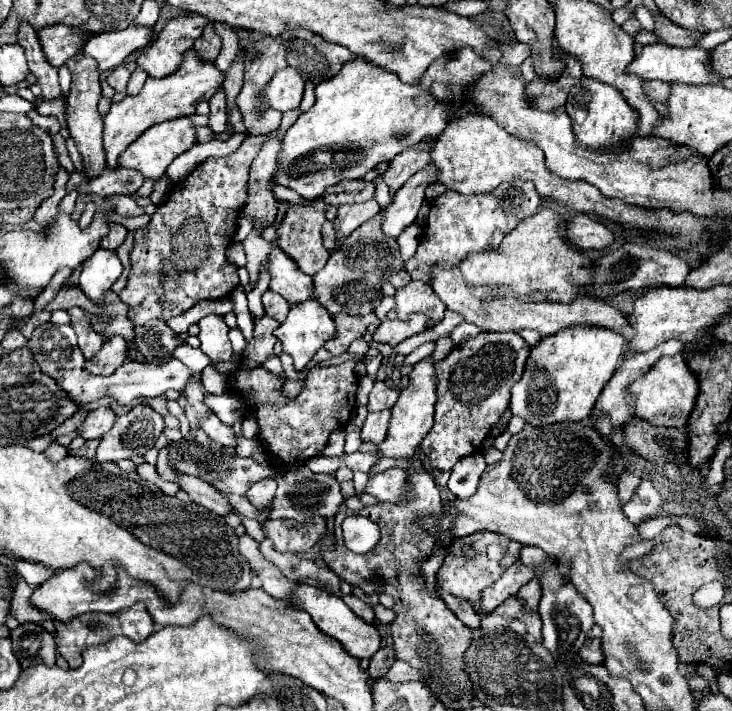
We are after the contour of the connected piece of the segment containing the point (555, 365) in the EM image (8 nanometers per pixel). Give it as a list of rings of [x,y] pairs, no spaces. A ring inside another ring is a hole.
[[[564,328],[556,336],[542,338],[530,348],[524,376],[512,388],[510,412],[522,416],[532,426],[554,422],[580,422],[588,418],[602,388],[612,378],[624,352],[624,336],[612,328]]]

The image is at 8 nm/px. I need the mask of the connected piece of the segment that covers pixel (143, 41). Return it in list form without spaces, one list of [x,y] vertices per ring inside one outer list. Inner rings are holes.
[[[130,24],[126,30],[120,32],[94,34],[84,44],[84,54],[98,62],[100,72],[108,72],[122,64],[128,54],[132,54],[138,48],[144,48],[150,42],[150,36],[150,28],[138,28]]]

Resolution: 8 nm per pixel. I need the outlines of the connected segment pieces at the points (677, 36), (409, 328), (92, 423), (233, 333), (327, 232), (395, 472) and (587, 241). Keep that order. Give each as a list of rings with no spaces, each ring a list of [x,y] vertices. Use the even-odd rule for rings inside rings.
[[[656,12],[654,14],[654,34],[658,36],[660,42],[670,44],[670,46],[694,46],[696,40],[702,36],[702,32],[692,32],[692,30],[684,30],[676,24],[672,24],[668,18],[664,18],[664,14]]]
[[[420,314],[408,316],[408,320],[384,318],[374,332],[374,340],[376,342],[388,342],[390,346],[396,346],[402,340],[406,340],[414,334],[420,334],[424,330],[428,330],[428,320],[424,320],[424,316],[420,316]]]
[[[102,406],[102,408],[96,408],[92,412],[88,412],[84,424],[82,424],[82,430],[80,430],[80,436],[84,436],[86,440],[92,440],[92,438],[100,438],[102,434],[106,434],[112,424],[114,424],[114,418],[116,418],[116,412],[108,406]]]
[[[232,328],[232,330],[230,330],[230,342],[232,342],[234,354],[240,356],[240,354],[244,352],[244,344],[246,344],[246,340],[244,340],[244,336],[242,336],[242,332],[240,332],[238,328]]]
[[[326,220],[322,226],[322,238],[324,238],[324,246],[332,252],[336,246],[336,232],[334,232],[334,224],[330,220]]]
[[[390,468],[372,474],[366,484],[366,494],[376,496],[380,502],[396,502],[406,492],[406,472],[402,468]]]
[[[578,214],[568,222],[566,238],[580,250],[608,250],[616,236],[614,232],[588,214]]]

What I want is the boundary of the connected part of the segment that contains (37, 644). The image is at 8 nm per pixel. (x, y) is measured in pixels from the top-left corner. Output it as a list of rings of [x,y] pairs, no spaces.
[[[26,622],[18,628],[10,630],[12,638],[12,650],[16,652],[16,658],[20,660],[22,670],[34,664],[56,664],[56,644],[48,630],[44,630],[40,624]]]

